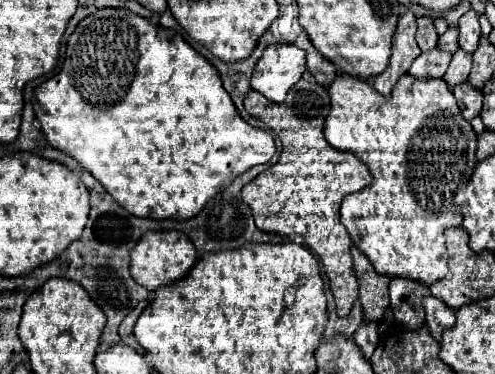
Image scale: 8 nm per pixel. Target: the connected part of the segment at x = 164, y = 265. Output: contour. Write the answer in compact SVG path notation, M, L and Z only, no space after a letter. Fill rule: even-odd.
M147 232L147 236L143 236L143 240L139 240L139 244L131 252L131 276L143 288L155 292L161 286L185 278L193 264L197 264L197 258L199 256L195 246L191 244L191 240L187 240L187 236L183 236L183 232Z

